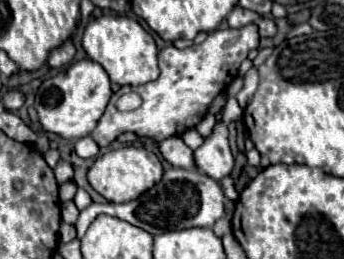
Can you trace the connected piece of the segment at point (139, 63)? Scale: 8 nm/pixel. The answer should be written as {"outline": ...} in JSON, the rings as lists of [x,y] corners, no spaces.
{"outline":[[[100,16],[92,20],[82,38],[82,46],[90,60],[98,62],[110,76],[110,82],[118,86],[140,86],[158,78],[158,48],[154,38],[128,16]]]}

